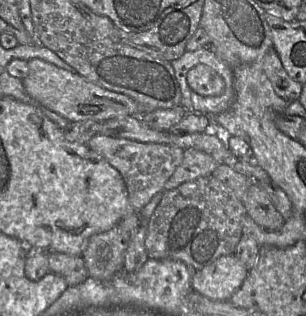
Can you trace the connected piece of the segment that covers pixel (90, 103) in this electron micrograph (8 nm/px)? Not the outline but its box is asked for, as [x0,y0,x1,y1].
[22,58,141,122]

